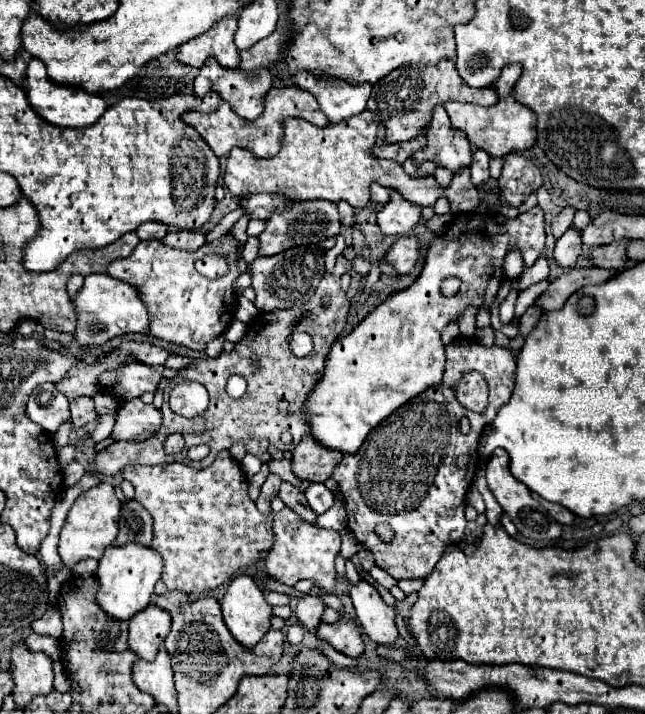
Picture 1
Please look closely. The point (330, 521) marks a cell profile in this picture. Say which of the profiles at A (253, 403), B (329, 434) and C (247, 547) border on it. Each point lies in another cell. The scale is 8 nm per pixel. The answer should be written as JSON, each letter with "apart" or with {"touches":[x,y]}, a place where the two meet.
{"A":"apart","B":"apart","C":"apart"}

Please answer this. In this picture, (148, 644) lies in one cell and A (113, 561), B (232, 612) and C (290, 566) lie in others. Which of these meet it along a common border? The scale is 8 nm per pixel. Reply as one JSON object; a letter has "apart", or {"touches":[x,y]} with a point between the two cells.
{"A":{"touches":[140,610]},"B":"apart","C":"apart"}

